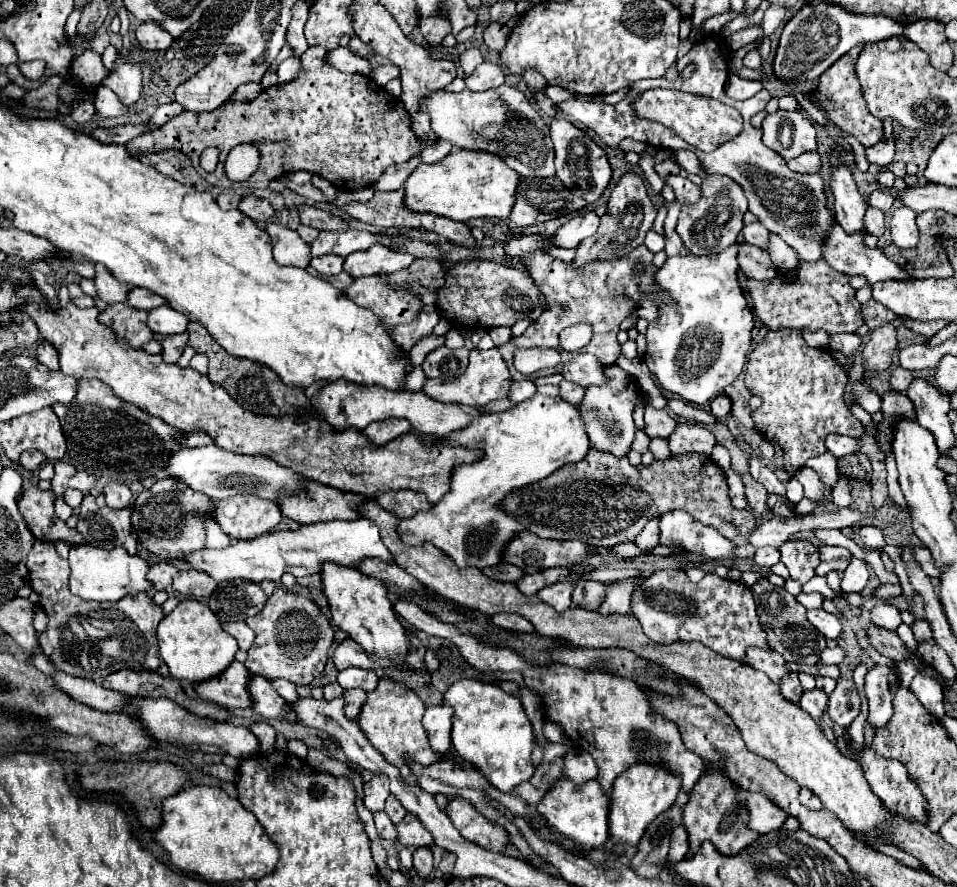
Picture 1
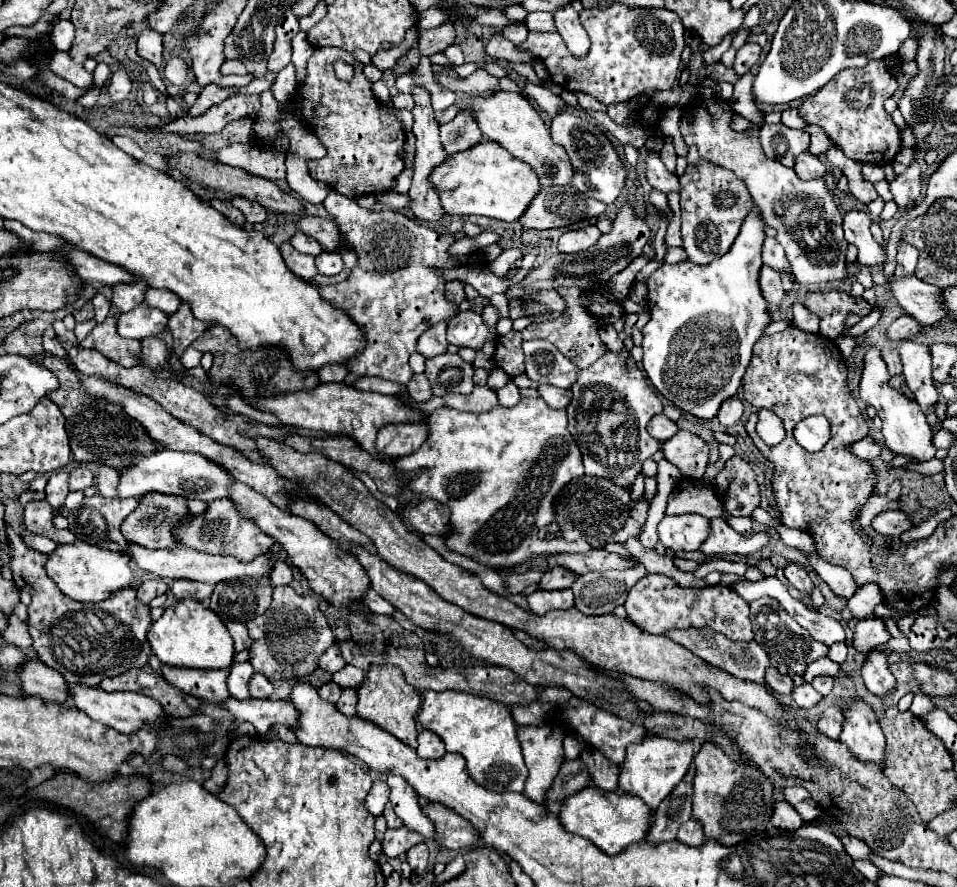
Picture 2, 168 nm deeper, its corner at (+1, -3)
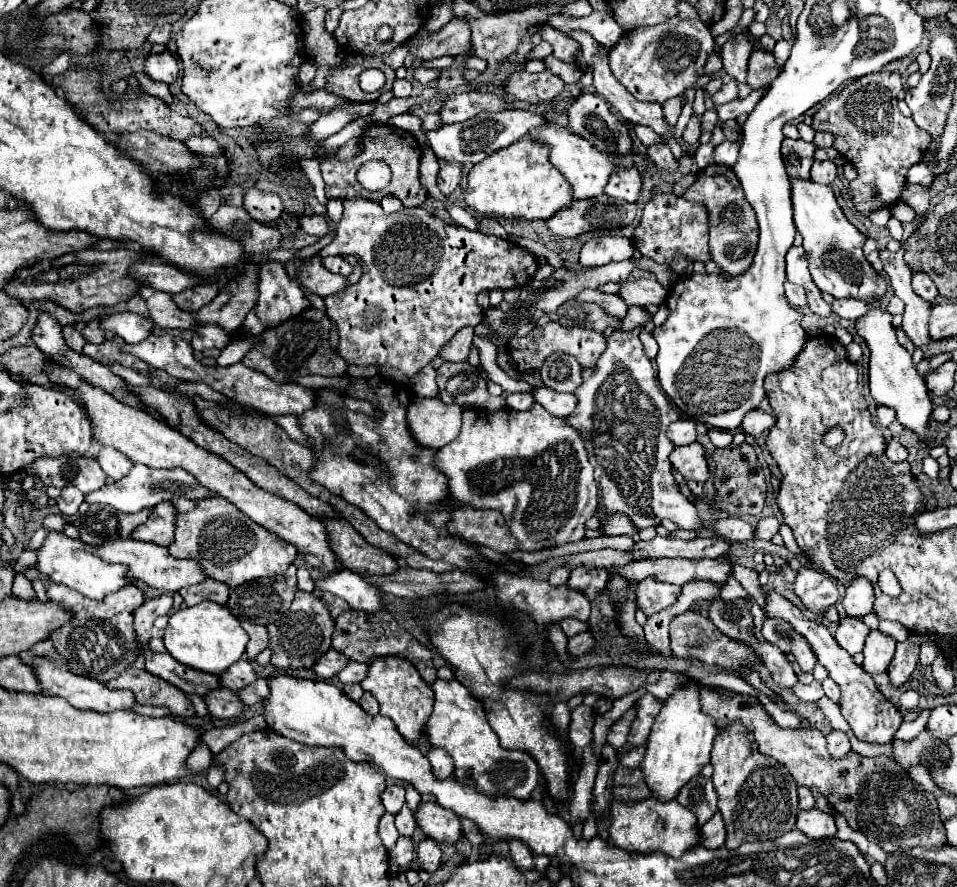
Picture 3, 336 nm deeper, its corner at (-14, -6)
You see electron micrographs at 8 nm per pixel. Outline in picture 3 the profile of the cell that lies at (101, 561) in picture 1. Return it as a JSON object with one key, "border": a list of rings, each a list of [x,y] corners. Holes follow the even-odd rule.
{"border":[[[52,531],[46,541],[42,543],[42,547],[36,551],[38,561],[36,567],[40,569],[42,575],[48,577],[48,581],[52,583],[60,583],[66,585],[74,591],[80,591],[86,597],[92,599],[104,599],[108,593],[114,593],[116,589],[128,585],[126,577],[124,577],[124,565],[112,565],[112,563],[104,563],[102,559],[98,559],[96,555],[92,555],[92,547],[88,547],[82,541],[70,539],[64,533],[56,533]]]}

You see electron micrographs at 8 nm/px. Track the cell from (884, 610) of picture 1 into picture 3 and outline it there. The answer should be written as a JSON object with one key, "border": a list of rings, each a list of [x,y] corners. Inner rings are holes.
{"border":[[[872,631],[866,639],[866,645],[864,645],[864,663],[862,663],[862,669],[870,675],[874,673],[886,673],[892,657],[894,657],[894,647],[896,647],[896,641],[888,635],[882,635],[880,631]]]}

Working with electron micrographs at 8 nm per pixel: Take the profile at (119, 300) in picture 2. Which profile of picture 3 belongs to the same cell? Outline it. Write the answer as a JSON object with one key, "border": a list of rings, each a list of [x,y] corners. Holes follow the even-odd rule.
{"border":[[[156,291],[150,299],[146,299],[146,303],[152,321],[162,329],[194,329],[198,325],[194,313],[182,311],[178,305],[174,305],[170,293]]]}

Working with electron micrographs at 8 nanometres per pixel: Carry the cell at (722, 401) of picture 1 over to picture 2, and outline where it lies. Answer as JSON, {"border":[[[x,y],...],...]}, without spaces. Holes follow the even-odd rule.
{"border":[[[733,396],[733,398],[727,398],[721,404],[721,410],[719,410],[717,418],[719,418],[719,422],[723,426],[733,426],[735,422],[739,422],[741,414],[743,414],[743,404],[741,404],[741,400],[737,396]]]}

